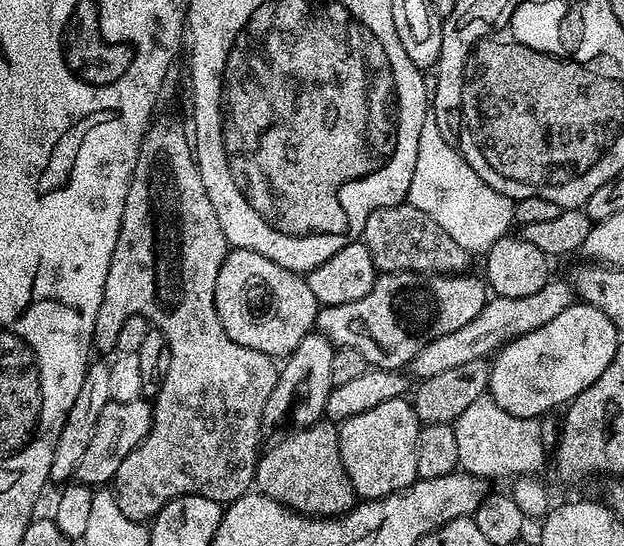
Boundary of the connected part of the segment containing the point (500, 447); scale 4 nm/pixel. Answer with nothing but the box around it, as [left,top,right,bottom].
[453,395,549,479]

